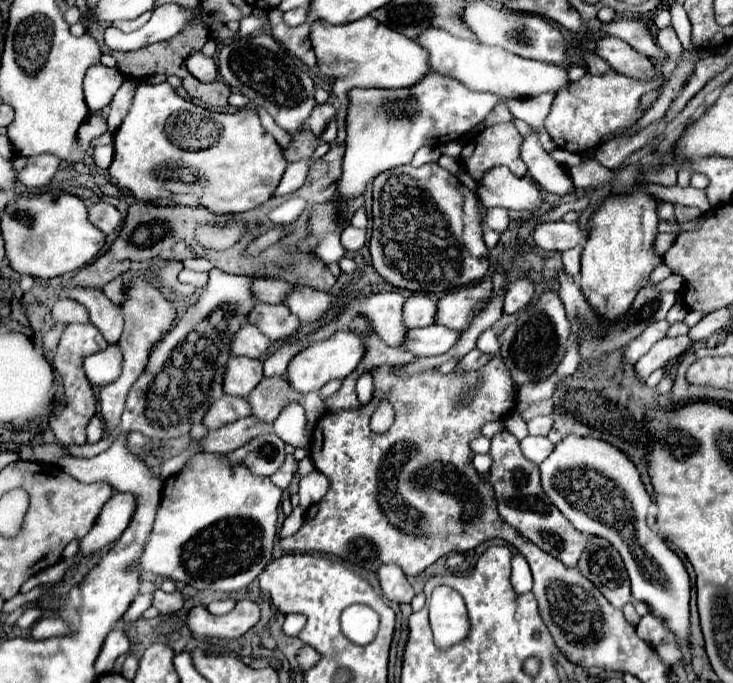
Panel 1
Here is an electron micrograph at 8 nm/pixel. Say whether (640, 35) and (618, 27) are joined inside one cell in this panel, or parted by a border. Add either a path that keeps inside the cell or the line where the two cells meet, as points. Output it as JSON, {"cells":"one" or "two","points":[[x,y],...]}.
{"cells":"one","points":[[630,29]]}

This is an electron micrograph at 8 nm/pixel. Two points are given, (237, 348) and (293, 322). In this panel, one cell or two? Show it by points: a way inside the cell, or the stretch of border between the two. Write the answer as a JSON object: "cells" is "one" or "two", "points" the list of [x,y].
{"cells":"two","points":[[248,324],[255,325],[255,327],[258,327],[259,331],[263,333],[263,335],[266,335],[273,342],[273,344]]}

